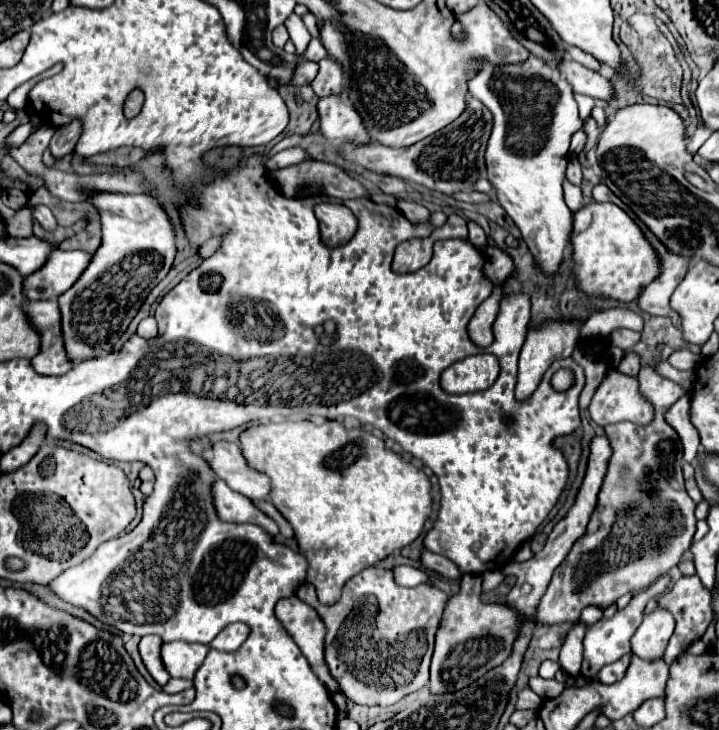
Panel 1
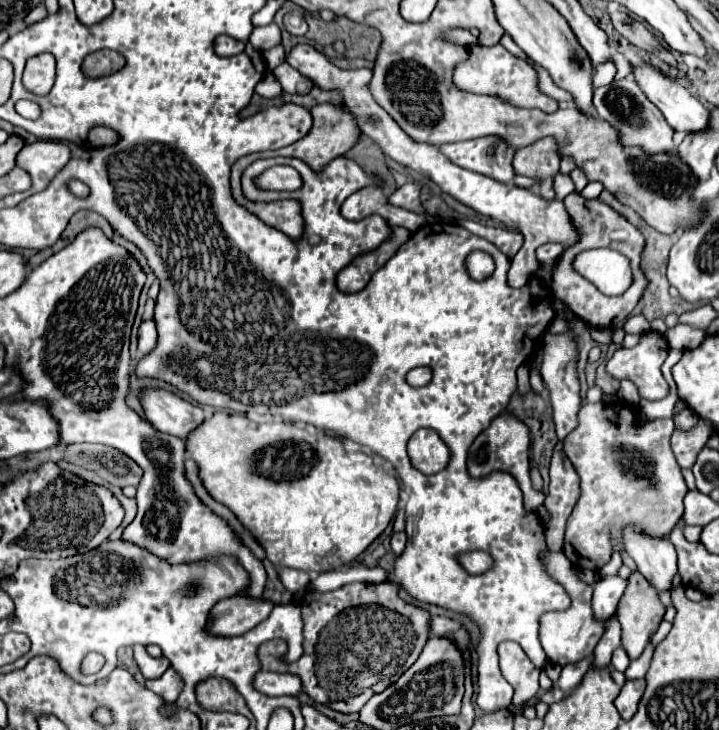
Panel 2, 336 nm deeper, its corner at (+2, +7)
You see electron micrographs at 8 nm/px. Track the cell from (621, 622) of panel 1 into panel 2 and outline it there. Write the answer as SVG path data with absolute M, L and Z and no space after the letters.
M618 575L614 577L602 577L594 583L594 599L592 609L596 619L608 619L616 613L616 605L626 589L626 581Z

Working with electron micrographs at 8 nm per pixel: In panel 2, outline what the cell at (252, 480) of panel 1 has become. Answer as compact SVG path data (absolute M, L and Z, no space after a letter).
M144 387L140 391L140 405L144 417L162 433L176 435L186 441L186 435L198 427L206 417L204 411L172 391Z

